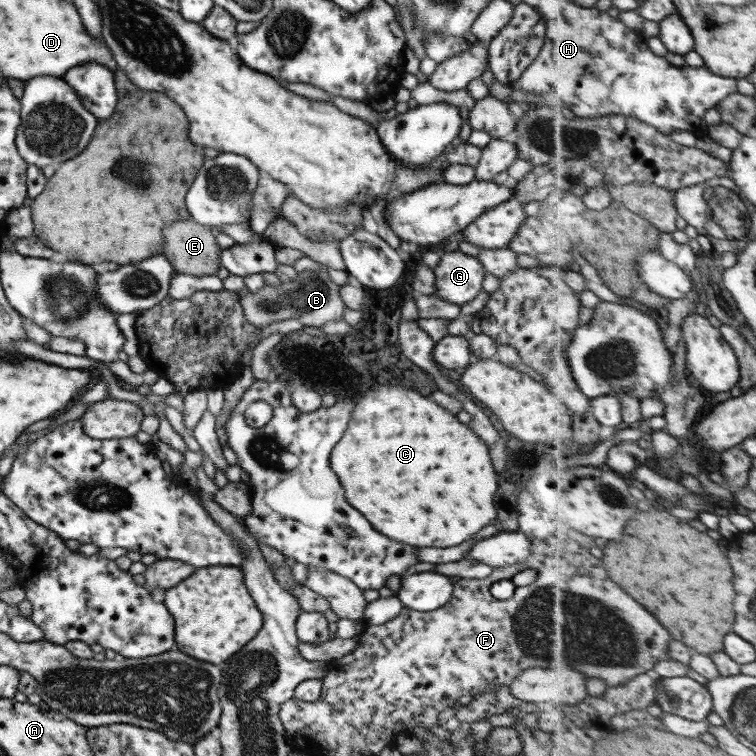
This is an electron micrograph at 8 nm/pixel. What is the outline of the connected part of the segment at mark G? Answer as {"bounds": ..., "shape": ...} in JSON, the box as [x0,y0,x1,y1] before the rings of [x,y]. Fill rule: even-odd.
{"bounds":[431,249,485,306],"shape":[[[458,249],[441,252],[431,272],[434,274],[434,296],[457,306],[476,297],[482,289],[481,281],[485,274],[476,256],[463,254]]]}

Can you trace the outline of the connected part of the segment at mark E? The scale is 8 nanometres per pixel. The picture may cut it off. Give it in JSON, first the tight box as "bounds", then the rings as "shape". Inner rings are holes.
{"bounds":[162,220,221,276],"shape":[[[181,220],[171,223],[169,228],[163,228],[162,255],[173,266],[175,273],[189,274],[191,276],[215,275],[219,264],[221,248],[217,246],[216,235],[193,220]]]}

